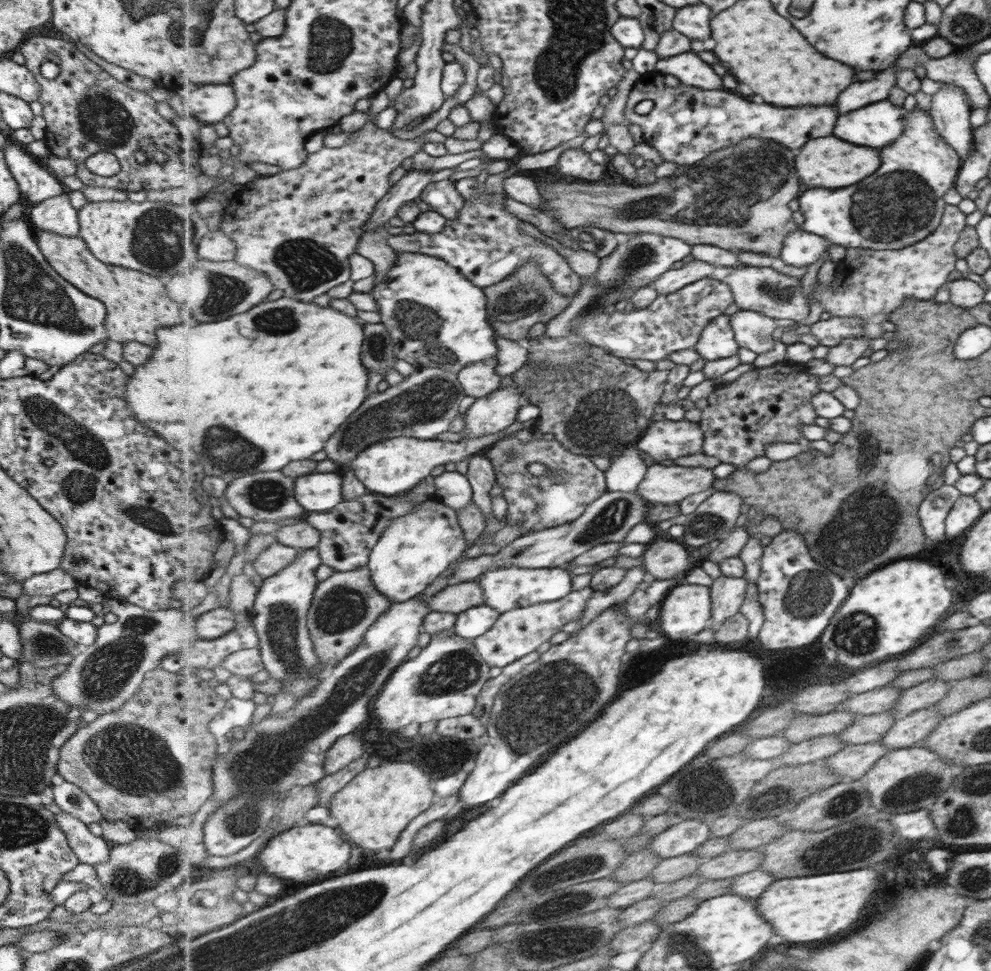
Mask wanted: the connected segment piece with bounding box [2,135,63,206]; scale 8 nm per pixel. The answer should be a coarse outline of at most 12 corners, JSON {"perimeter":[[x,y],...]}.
{"perimeter":[[9,135],[2,153],[20,197],[37,205],[63,194],[55,176]]}

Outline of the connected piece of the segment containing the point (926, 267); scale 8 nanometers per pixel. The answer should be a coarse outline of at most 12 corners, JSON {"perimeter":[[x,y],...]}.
{"perimeter":[[945,206],[925,239],[897,250],[846,248],[824,314],[860,318],[862,336],[907,299],[947,282],[965,226]]}

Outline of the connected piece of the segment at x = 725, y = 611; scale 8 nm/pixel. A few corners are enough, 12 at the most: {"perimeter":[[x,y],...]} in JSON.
{"perimeter":[[721,575],[710,593],[715,633],[741,613],[748,580]]}

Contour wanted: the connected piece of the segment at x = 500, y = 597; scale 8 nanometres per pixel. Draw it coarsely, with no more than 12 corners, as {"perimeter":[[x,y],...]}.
{"perimeter":[[501,567],[476,581],[501,614],[571,594],[564,567]]}

